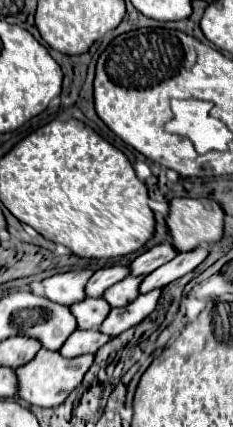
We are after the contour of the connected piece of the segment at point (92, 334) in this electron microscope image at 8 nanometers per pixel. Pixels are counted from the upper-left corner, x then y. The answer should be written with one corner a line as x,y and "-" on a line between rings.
79,329
65,341
61,355
77,357
77,355
85,355
85,353
95,353
109,341
111,341
111,337
107,337
105,333
99,333
99,329

